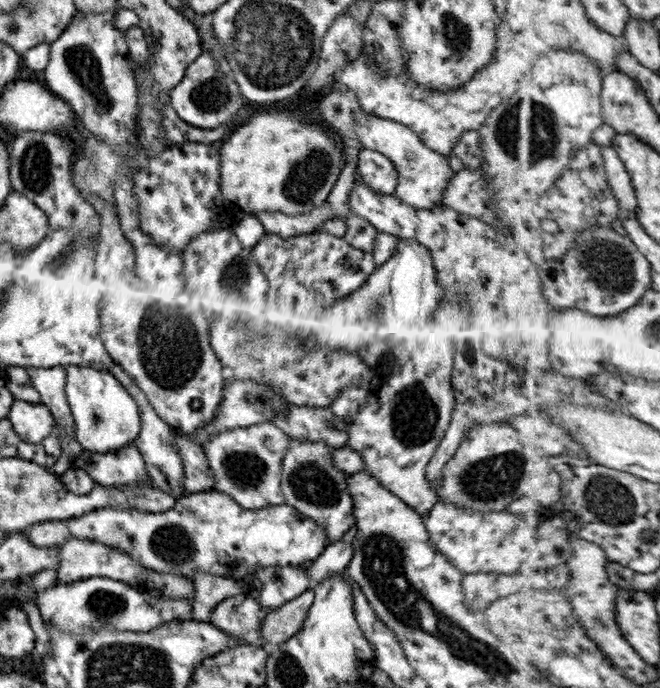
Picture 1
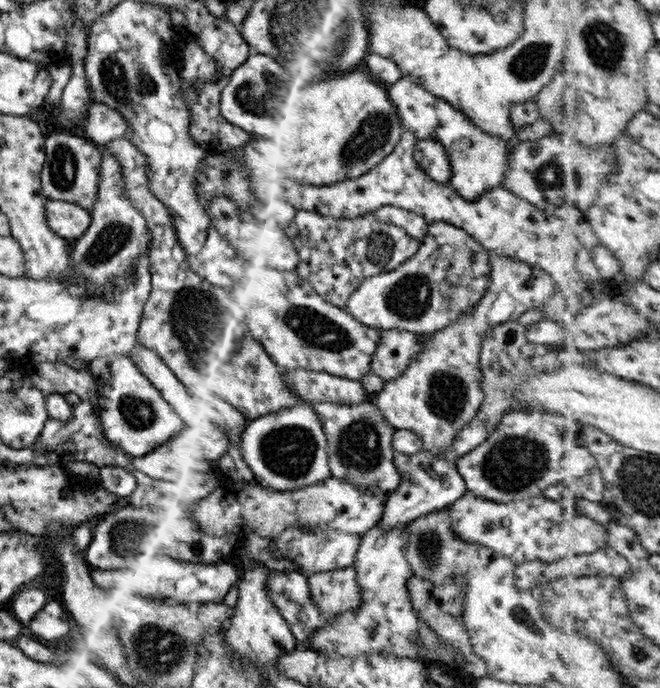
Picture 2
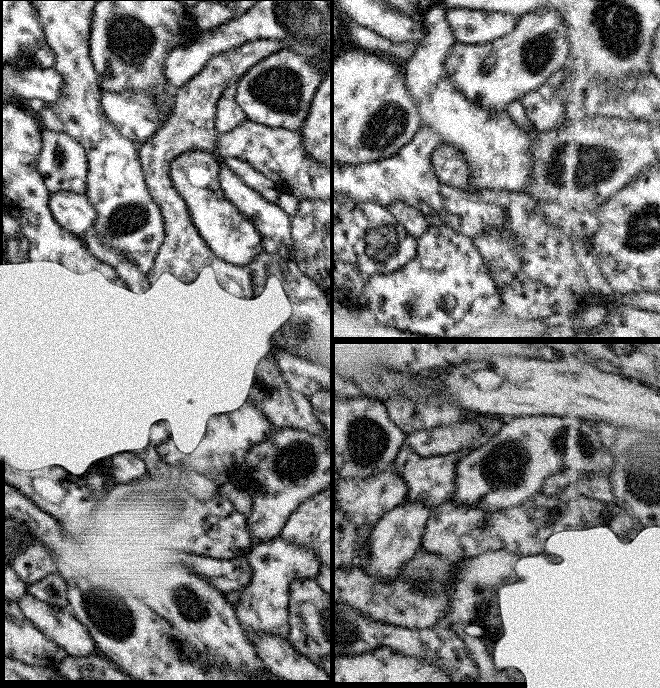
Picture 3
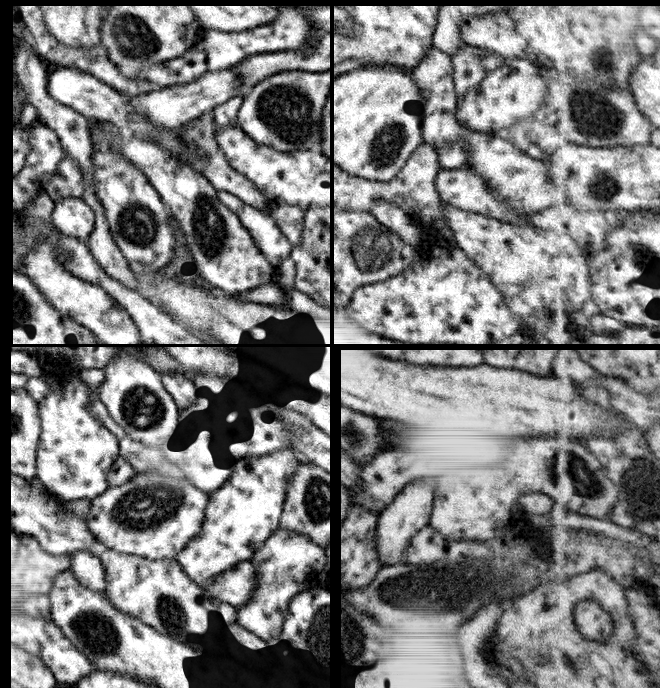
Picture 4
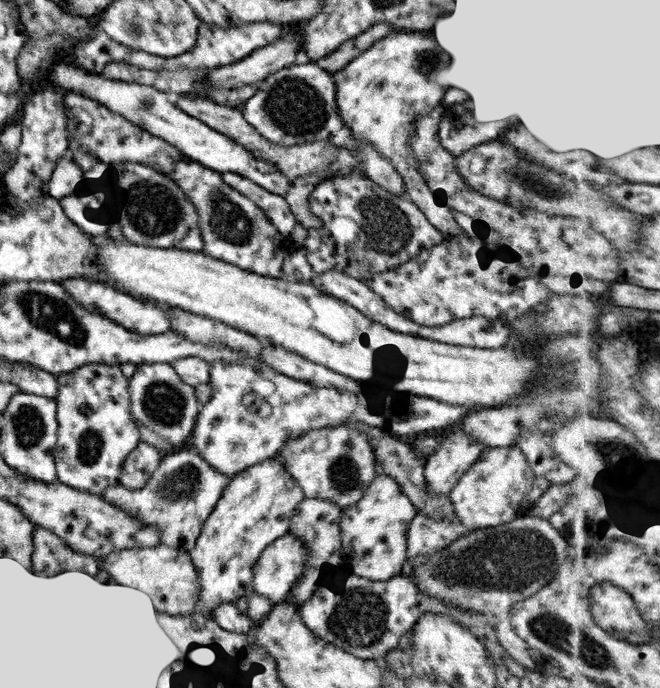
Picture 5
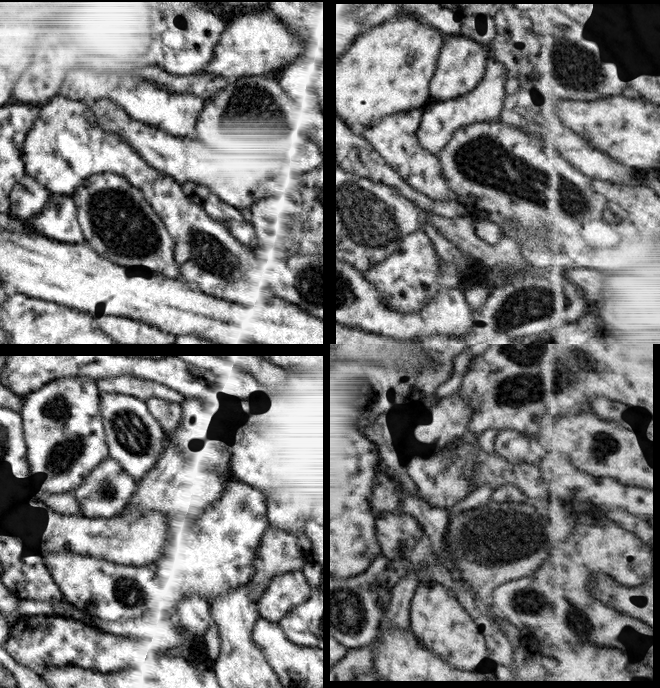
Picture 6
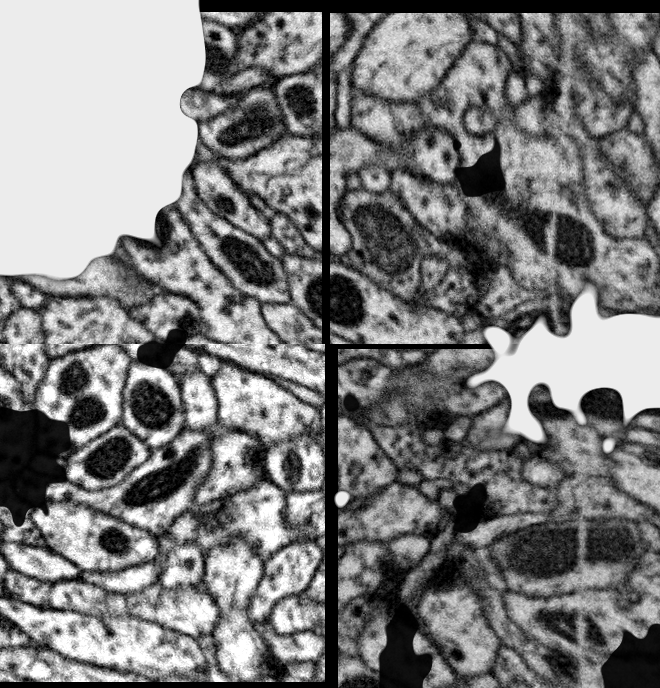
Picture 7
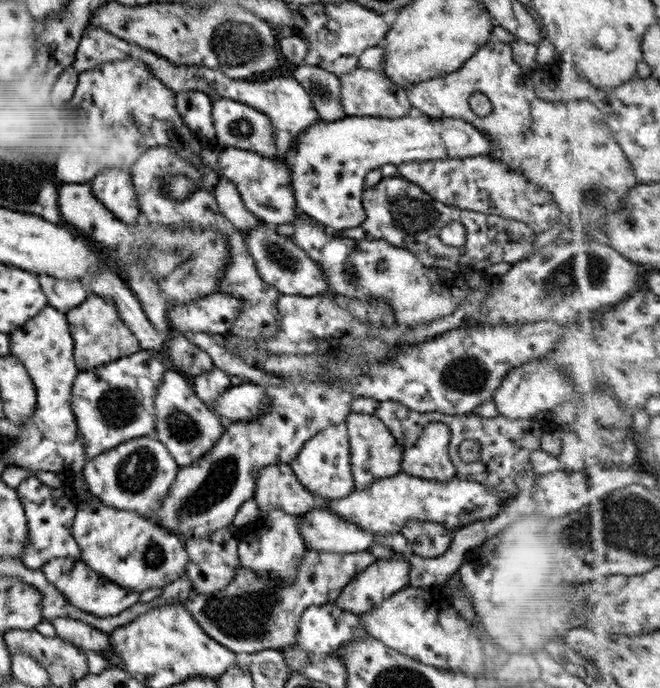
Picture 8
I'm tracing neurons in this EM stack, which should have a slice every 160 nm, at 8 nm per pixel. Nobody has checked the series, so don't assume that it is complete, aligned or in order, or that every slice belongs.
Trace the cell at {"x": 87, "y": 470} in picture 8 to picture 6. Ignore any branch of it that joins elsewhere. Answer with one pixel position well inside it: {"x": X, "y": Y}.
{"x": 106, "y": 492}

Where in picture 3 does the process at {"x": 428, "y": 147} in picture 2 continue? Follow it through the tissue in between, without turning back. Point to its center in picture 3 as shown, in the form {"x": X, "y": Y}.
{"x": 447, "y": 165}

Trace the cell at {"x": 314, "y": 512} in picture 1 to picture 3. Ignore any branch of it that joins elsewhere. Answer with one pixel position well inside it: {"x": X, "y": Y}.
{"x": 364, "y": 444}

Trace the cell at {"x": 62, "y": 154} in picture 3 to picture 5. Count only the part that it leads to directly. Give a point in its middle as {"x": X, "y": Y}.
{"x": 66, "y": 179}

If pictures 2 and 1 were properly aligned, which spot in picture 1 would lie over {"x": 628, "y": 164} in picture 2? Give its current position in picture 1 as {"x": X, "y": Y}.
{"x": 578, "y": 186}

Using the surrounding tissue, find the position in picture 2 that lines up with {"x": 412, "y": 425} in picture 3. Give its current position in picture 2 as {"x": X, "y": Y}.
{"x": 407, "y": 416}

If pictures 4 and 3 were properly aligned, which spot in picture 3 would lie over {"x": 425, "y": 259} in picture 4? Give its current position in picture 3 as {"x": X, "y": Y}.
{"x": 435, "y": 248}

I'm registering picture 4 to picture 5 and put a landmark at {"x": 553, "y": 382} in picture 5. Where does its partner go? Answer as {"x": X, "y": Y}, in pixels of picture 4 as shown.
{"x": 531, "y": 409}

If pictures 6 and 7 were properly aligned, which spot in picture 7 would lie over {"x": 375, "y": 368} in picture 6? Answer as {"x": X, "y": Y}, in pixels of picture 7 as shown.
{"x": 403, "y": 394}

